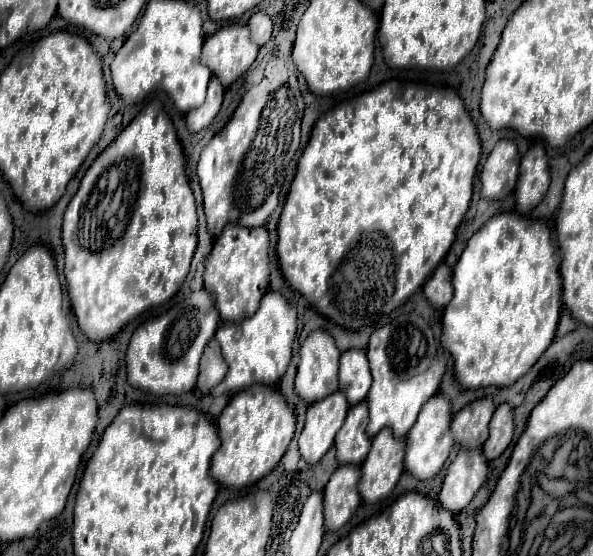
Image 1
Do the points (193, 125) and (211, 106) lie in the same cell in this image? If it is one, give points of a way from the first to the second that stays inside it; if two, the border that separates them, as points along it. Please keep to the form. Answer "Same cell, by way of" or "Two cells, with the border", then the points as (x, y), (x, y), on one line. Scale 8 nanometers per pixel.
Same cell, by way of (206, 118)

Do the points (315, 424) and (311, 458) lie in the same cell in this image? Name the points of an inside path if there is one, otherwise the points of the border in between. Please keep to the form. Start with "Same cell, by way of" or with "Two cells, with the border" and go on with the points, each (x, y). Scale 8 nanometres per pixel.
Same cell, by way of (312, 458)

